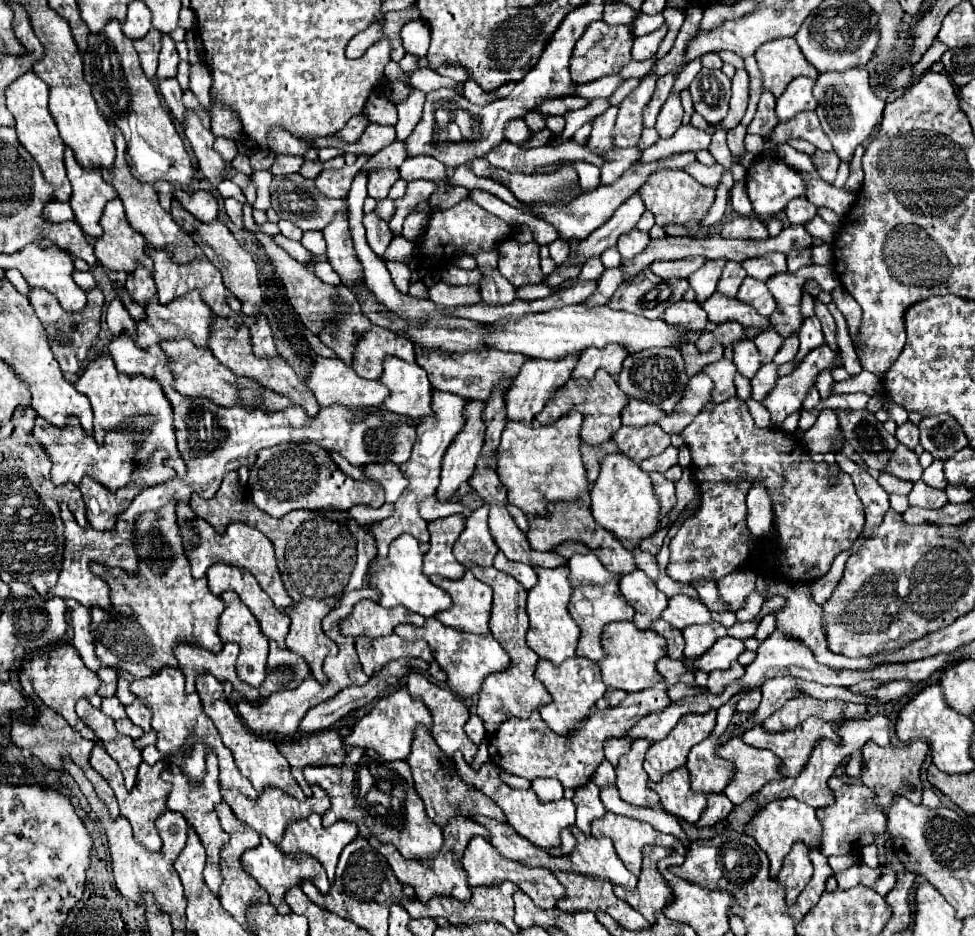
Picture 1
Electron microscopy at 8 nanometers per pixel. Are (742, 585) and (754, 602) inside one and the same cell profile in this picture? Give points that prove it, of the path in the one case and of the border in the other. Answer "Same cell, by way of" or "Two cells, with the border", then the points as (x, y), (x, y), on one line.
Two cells, with the border (735, 613), (738, 612), (738, 610), (744, 608), (746, 604), (746, 599), (755, 589)

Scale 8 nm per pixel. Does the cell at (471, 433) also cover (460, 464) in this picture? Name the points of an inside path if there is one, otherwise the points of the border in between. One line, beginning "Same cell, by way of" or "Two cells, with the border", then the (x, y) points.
Same cell, by way of (456, 458)

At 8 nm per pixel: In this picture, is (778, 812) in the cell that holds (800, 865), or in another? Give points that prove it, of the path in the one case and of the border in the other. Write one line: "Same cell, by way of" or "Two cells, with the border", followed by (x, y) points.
Two cells, with the border (777, 879), (782, 869), (784, 858), (796, 842), (801, 841), (809, 849)

